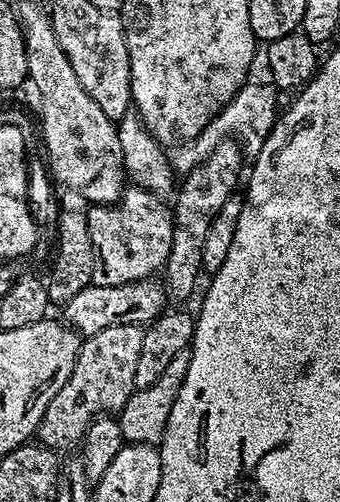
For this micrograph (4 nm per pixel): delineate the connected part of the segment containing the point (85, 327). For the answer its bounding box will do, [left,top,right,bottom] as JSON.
[62,280,166,337]

